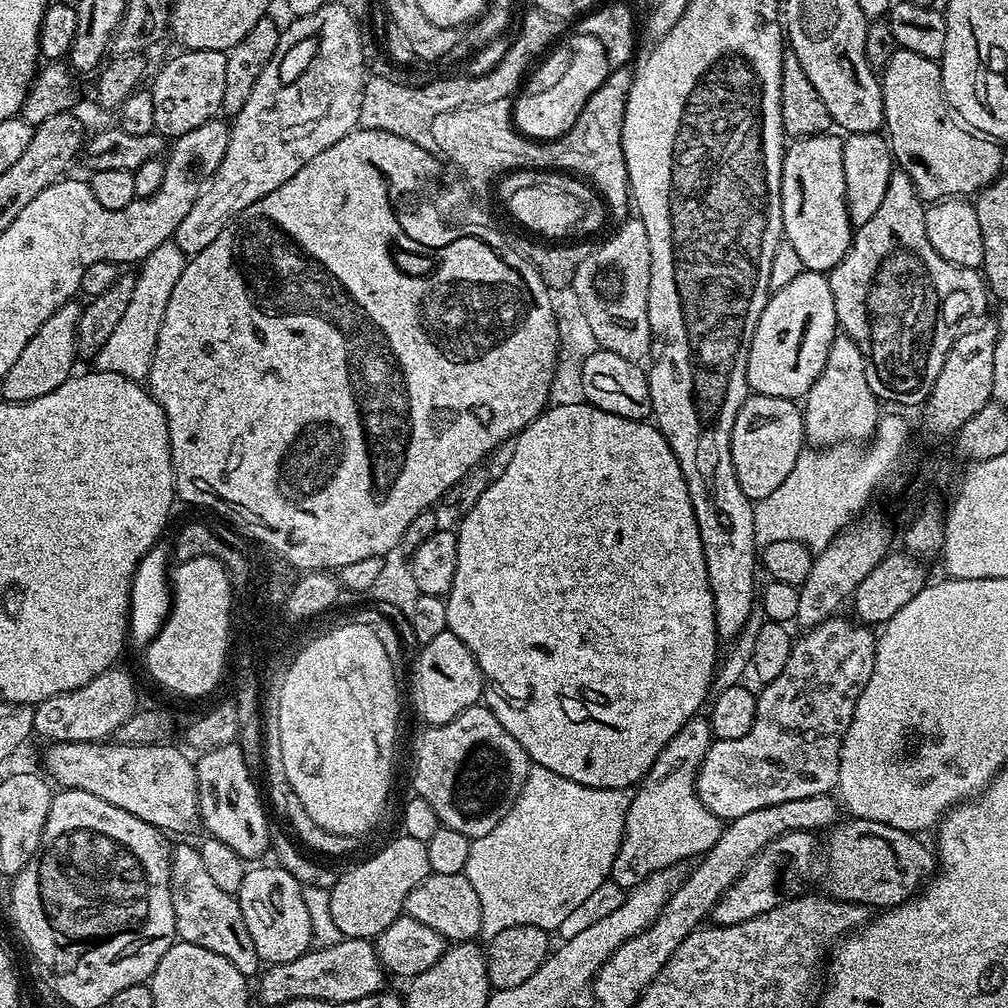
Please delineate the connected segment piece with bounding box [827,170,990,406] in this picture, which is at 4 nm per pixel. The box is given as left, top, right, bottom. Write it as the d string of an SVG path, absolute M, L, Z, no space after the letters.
M899 170L893 171L890 182L886 186L886 198L882 198L882 206L878 206L878 214L874 214L874 218L870 218L870 222L859 225L855 229L852 247L844 255L842 262L838 262L838 266L827 273L830 294L834 294L837 325L842 329L843 335L849 336L858 346L858 350L862 350L866 364L866 382L870 382L870 390L880 402L889 400L892 404L923 405L938 378L938 370L942 370L942 362L950 350L952 341L961 331L960 323L970 319L971 316L981 315L980 317L983 317L985 315L983 312L988 308L988 300L990 301L990 293L985 285L983 275L977 269L954 266L950 262L946 262L946 258L942 258L942 254L938 254L938 250L934 250L934 246L930 246L930 238L926 238L925 207L925 201L917 196L916 188L912 185L912 180L908 175Z

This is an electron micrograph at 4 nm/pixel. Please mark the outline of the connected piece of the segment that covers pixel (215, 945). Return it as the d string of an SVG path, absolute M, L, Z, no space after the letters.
M180 844L172 848L170 886L177 937L183 943L214 950L214 954L229 960L245 978L255 977L261 971L262 962L258 950L254 950L254 938L250 938L250 930L246 930L246 918L242 918L239 899L226 894L226 890L221 890L210 879L199 847Z

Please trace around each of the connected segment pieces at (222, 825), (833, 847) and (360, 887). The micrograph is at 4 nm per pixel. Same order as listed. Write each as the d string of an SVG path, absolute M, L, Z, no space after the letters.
M235 742L218 746L205 751L199 758L201 760L197 759L195 766L202 828L208 836L218 838L218 842L226 842L226 846L246 862L259 861L256 859L270 848L270 823L260 801L260 792L252 781L253 769L243 756L241 745Z
M841 819L832 825L827 833L828 845L823 845L822 852L828 855L828 865L824 868L824 884L827 895L834 900L845 900L851 904L863 904L876 910L893 908L895 904L904 904L920 891L922 885L933 875L934 852L923 844L919 835L886 826L882 822Z
M403 834L397 836L397 840L390 841L381 852L374 853L369 860L354 865L349 872L341 871L336 885L330 890L330 915L344 938L367 940L379 936L382 930L386 930L386 926L390 926L390 922L397 920L404 912L404 903L410 890L414 890L414 886L418 886L430 875L430 858L426 855L425 841Z

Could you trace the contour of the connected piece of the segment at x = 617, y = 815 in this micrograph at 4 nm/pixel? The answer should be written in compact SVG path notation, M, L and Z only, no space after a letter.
M539 766L529 767L528 777L506 818L490 830L490 834L482 834L482 838L472 841L470 846L470 858L466 858L466 866L463 873L467 876L470 886L474 886L474 891L478 893L478 902L482 902L482 926L480 936L490 938L494 934L502 934L502 930L510 930L510 926L538 926L545 930L560 928L606 881L611 877L614 858L620 849L622 834L624 833L624 823L628 813L628 802L630 796L623 788L591 788L582 786L578 782L570 782L570 778L562 778L562 774L554 774L554 770L546 770Z

